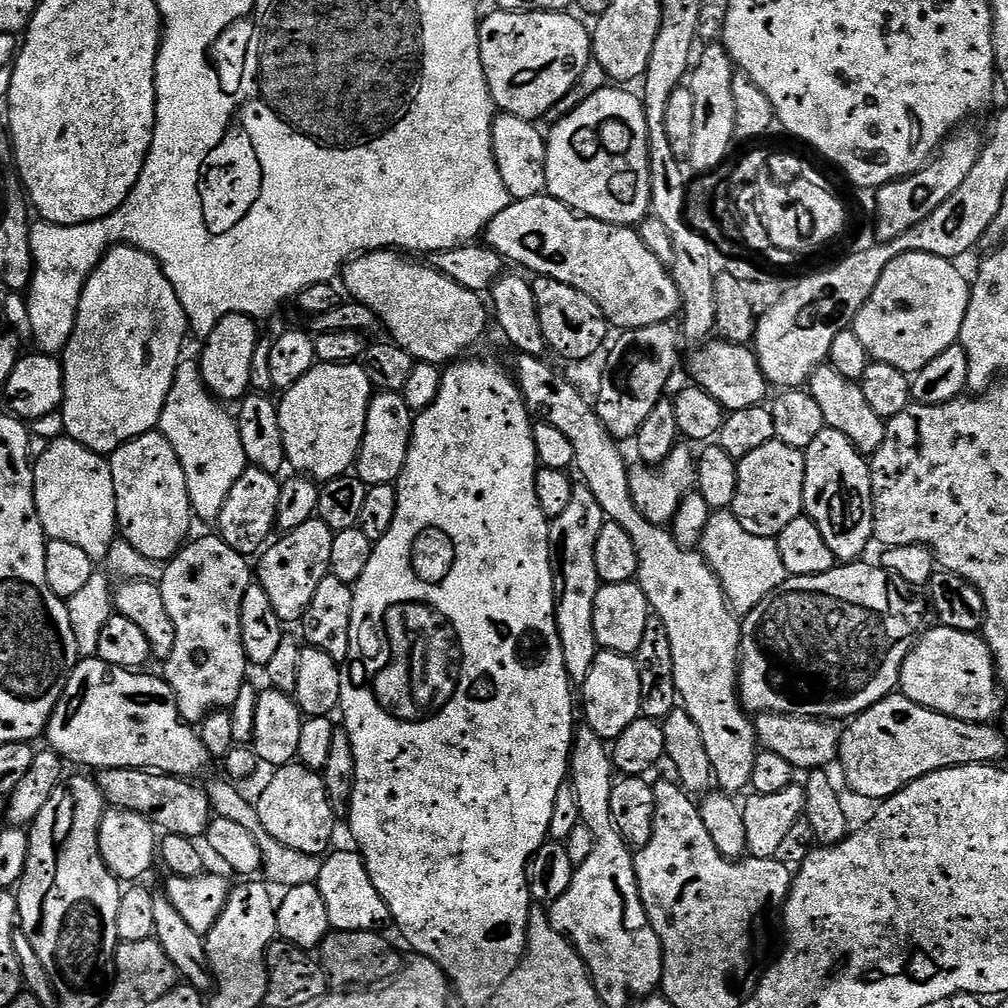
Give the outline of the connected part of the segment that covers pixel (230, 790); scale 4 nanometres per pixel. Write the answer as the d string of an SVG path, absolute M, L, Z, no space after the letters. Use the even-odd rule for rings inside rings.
M216 778L208 784L205 783L204 789L208 800L211 802L212 811L216 816L227 818L230 822L240 823L246 830L250 831L250 834L254 834L255 840L259 842L259 848L264 854L262 872L265 881L273 887L278 888L280 886L282 890L294 886L319 883L324 866L323 859L316 855L306 855L302 854L301 851L290 850L289 847L282 846L276 839L271 838L261 824L261 818L258 817L255 805L240 794L237 789L239 787L235 783L232 783L229 779L223 779Z

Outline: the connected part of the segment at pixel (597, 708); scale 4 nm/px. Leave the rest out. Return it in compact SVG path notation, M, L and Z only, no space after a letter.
M597 651L594 666L582 686L584 692L584 716L587 727L594 730L605 742L617 740L630 726L630 722L641 719L640 699L642 682L638 682L638 666L635 659L617 652Z

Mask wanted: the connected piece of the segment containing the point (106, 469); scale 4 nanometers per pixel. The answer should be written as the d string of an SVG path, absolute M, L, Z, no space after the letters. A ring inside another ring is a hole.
M53 439L46 454L34 464L32 473L36 509L45 537L71 542L90 554L93 562L107 561L110 546L118 538L111 463L101 453L90 451L77 440Z

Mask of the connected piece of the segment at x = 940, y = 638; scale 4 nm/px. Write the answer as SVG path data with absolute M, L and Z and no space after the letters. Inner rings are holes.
M943 626L929 627L906 658L900 671L898 688L906 698L910 698L918 706L971 724L987 724L995 721L995 716L1000 712L1002 692L996 679L996 663L992 660L992 652L988 648L988 643L984 641L983 635L974 632L963 632Z

